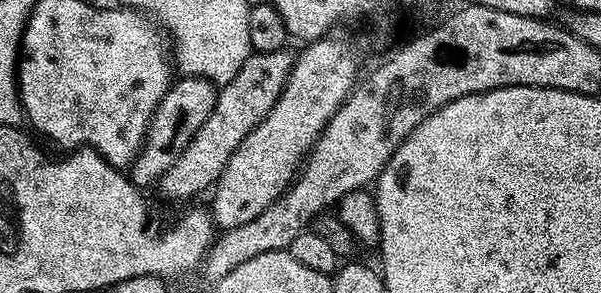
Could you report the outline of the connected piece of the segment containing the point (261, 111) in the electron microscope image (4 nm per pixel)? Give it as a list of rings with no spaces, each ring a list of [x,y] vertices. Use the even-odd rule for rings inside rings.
[[[283,48],[278,51],[264,51],[262,53],[251,53],[248,60],[219,89],[218,99],[212,110],[212,116],[204,120],[200,132],[192,136],[188,148],[180,152],[180,160],[164,172],[164,176],[156,184],[157,189],[162,189],[162,194],[166,198],[171,198],[174,202],[186,202],[189,198],[194,198],[197,194],[202,194],[211,189],[214,183],[224,172],[228,160],[232,160],[232,152],[244,144],[244,136],[252,132],[272,112],[276,100],[286,87],[286,81],[290,75],[290,69],[294,66],[295,55],[289,54],[289,49]]]

